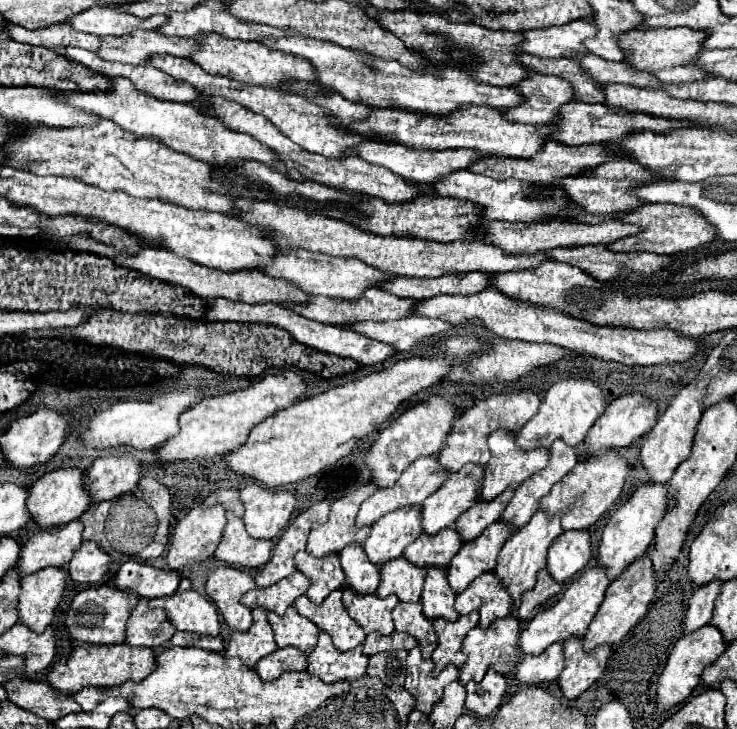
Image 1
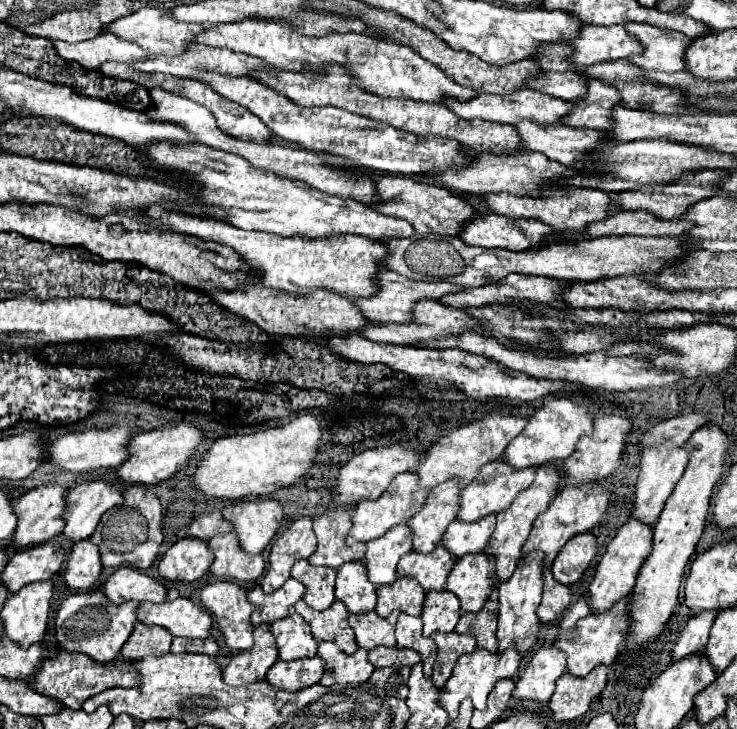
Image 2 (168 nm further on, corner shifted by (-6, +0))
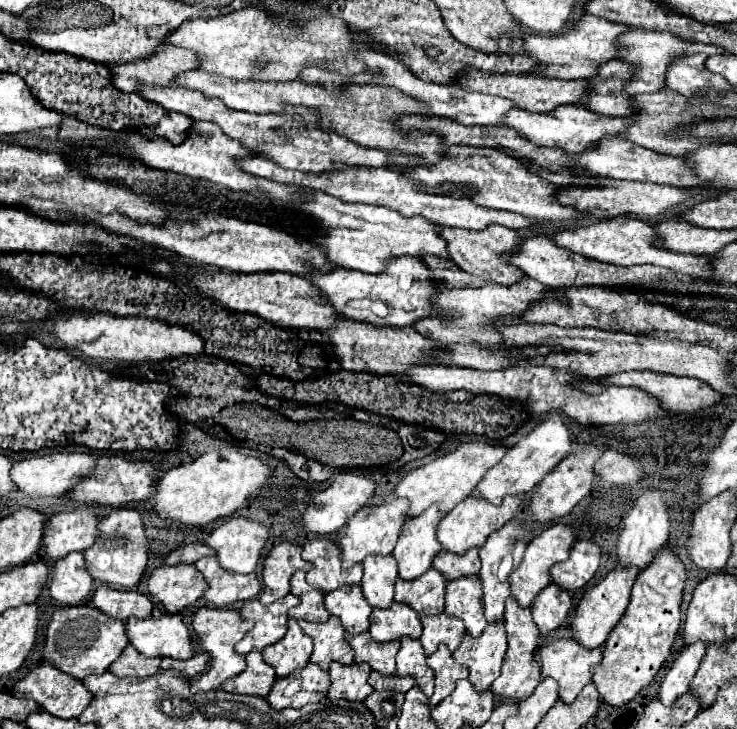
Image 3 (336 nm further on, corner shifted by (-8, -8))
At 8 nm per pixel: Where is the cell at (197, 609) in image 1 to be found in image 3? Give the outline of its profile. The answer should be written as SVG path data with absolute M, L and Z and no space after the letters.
M168 615L154 619L128 619L126 635L130 645L146 657L194 657L190 631L182 621L182 615Z

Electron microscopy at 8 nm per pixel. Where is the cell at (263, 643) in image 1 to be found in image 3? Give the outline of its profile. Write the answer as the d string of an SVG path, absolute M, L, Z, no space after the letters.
M250 651L246 655L246 665L248 665L246 671L224 681L222 689L230 693L240 693L240 695L266 697L272 683L276 681L274 667L268 667L268 663L264 663L260 651Z

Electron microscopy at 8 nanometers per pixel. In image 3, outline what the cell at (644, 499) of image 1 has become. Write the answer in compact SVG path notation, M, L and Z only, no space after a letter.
M616 567L602 579L602 583L584 591L584 595L572 615L572 621L568 625L572 631L572 639L576 643L580 643L582 647L588 647L588 649L596 649L606 641L608 633L616 627L616 623L620 621L620 617L624 615L624 611L628 607L630 589L636 581L636 575L638 575L638 571L634 567L626 567L626 569Z

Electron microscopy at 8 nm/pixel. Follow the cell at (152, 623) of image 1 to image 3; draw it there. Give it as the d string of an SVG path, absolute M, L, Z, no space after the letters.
M126 645L126 649L122 651L122 655L108 667L110 673L114 673L116 677L152 677L158 669L160 669L160 657L144 657L138 651L134 651L134 647Z

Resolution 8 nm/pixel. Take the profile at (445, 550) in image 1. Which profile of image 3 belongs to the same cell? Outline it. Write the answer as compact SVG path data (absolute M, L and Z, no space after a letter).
M428 569L422 577L414 581L396 581L394 601L410 605L418 615L440 615L444 613L444 587L446 579Z

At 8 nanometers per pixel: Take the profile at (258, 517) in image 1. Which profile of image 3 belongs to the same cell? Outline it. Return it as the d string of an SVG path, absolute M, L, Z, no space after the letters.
M232 517L210 533L206 545L216 549L218 563L226 571L254 573L266 541L268 529L264 525L242 517Z

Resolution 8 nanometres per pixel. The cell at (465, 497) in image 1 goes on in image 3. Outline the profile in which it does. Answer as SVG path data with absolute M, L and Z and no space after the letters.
M436 505L428 507L422 515L404 523L398 543L392 551L398 563L398 577L404 581L418 579L432 565L432 559L440 551L436 541L436 527L440 523L440 511Z

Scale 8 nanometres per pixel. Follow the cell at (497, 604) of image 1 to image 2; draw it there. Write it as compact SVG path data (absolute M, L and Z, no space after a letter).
M494 589L486 599L482 611L478 611L478 615L462 613L462 619L458 621L456 631L466 633L468 629L472 629L476 635L478 647L484 647L492 653L492 651L498 651L496 625L498 625L498 591Z

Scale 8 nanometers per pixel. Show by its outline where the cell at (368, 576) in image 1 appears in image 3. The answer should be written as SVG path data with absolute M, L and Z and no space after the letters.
M360 585L340 587L324 597L324 607L330 615L336 615L342 621L342 627L350 635L358 635L368 631L372 607L364 599Z

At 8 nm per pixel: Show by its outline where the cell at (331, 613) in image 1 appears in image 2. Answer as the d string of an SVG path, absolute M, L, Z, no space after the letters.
M298 601L294 609L310 623L312 635L318 641L334 641L344 653L358 651L358 643L354 639L354 631L348 625L348 611L344 603L334 601L324 611L314 611L312 607L306 607L304 601Z

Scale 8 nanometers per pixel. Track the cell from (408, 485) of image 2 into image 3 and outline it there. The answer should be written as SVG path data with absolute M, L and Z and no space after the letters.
M398 497L388 499L388 503L384 503L384 505L360 509L346 523L344 537L338 543L340 551L342 551L342 567L348 569L348 567L352 567L356 563L362 563L364 557L368 557L368 555L390 555L392 547L396 545L396 539L400 535L400 527L406 521L406 513L404 511L408 511L408 501L406 499L398 499Z

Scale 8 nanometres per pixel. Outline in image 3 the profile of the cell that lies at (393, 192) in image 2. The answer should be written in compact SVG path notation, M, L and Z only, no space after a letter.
M490 225L486 231L468 231L468 229L452 229L452 227L442 227L442 237L448 239L448 251L452 261L456 263L456 267L460 267L462 271L482 277L488 283L498 283L498 285L514 285L520 283L524 277L524 271L520 271L516 265L512 265L510 261L502 259L502 255L506 253L514 253L522 239L516 231L506 229L502 225Z

